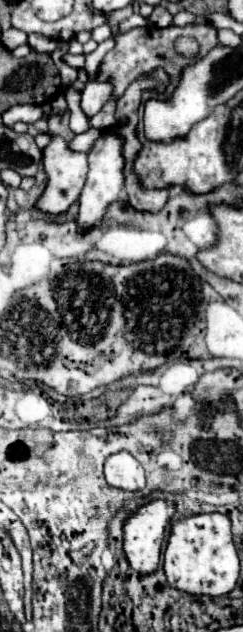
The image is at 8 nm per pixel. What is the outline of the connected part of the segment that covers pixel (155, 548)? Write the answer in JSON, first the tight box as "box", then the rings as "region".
{"box":[124,500,176,574],"region":[[[150,500],[136,508],[132,516],[124,522],[124,554],[130,562],[130,566],[140,574],[152,574],[160,562],[160,552],[164,544],[164,532],[170,526],[172,516],[176,514],[176,504],[168,500]]]}

